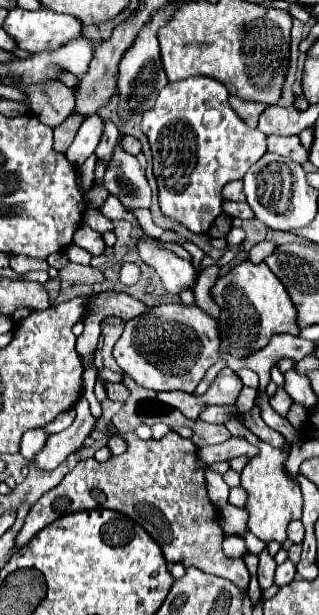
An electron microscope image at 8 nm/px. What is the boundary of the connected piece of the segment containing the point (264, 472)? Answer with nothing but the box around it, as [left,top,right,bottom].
[226,419,302,543]

